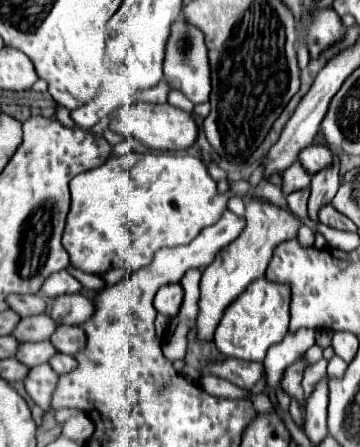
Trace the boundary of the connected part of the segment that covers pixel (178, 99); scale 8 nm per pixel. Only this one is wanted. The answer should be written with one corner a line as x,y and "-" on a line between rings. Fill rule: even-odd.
170,90
170,92
168,92
168,104
176,106
176,108
188,112
188,114
190,114
192,108
194,108
194,104
188,102
188,98
184,98
184,94
180,94
180,90

